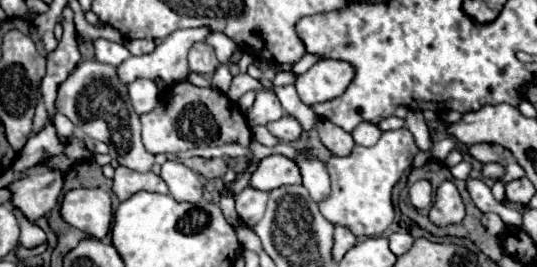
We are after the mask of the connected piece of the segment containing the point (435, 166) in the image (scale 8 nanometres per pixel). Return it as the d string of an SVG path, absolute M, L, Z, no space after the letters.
M429 161L427 165L423 165L421 169L413 169L411 171L411 175L409 175L409 179L407 179L407 185L411 185L411 183L415 183L417 179L427 179L429 183L431 183L431 187L437 187L437 185L441 185L445 179L453 179L453 175L449 173L449 169L443 165L443 163L439 163L439 161Z

